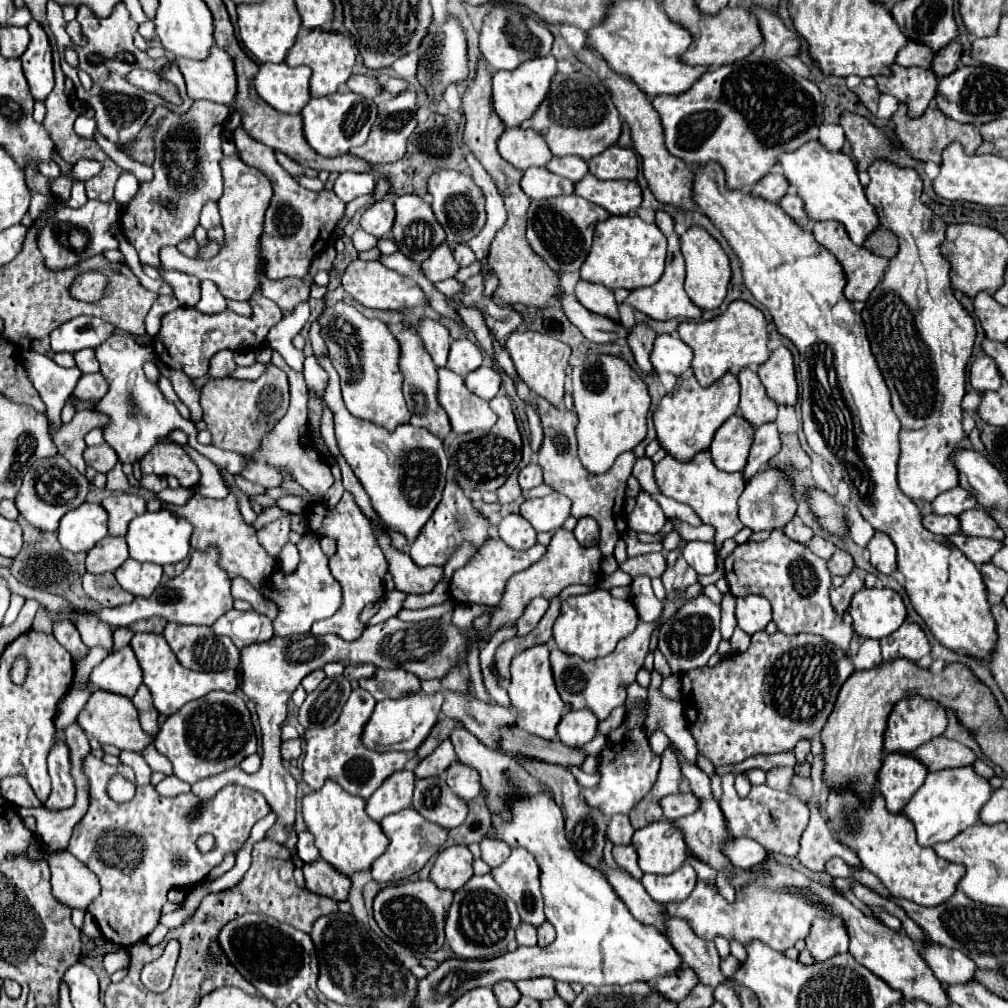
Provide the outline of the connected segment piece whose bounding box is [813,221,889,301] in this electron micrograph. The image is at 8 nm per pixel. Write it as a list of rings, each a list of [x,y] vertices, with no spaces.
[[[821,221],[821,223],[815,223],[813,227],[813,235],[817,239],[817,243],[821,243],[823,247],[827,247],[837,259],[839,263],[843,265],[845,269],[845,275],[847,275],[847,287],[845,287],[845,297],[849,301],[867,301],[871,291],[879,285],[887,265],[889,265],[889,259],[881,257],[881,255],[875,255],[871,253],[869,249],[865,247],[857,247],[849,241],[849,235],[845,233],[845,227],[839,223],[839,221]]]

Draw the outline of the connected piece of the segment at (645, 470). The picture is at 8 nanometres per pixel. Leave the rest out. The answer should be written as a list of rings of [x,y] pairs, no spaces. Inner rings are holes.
[[[643,455],[643,457],[639,457],[636,459],[635,467],[633,467],[633,475],[637,477],[637,481],[641,483],[641,487],[645,489],[645,491],[649,491],[649,493],[661,493],[661,489],[659,489],[659,485],[657,485],[657,481],[655,481],[655,463],[653,463],[653,459],[651,457],[647,457],[647,455]]]

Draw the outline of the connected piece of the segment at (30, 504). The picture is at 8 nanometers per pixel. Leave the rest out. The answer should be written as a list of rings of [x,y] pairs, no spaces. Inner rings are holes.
[[[57,453],[55,457],[49,459],[41,459],[41,461],[33,461],[33,465],[29,465],[25,477],[23,477],[23,485],[15,497],[15,505],[19,509],[19,513],[37,529],[41,531],[57,531],[59,519],[85,503],[89,491],[89,483],[85,479],[83,473],[79,473],[61,453]]]

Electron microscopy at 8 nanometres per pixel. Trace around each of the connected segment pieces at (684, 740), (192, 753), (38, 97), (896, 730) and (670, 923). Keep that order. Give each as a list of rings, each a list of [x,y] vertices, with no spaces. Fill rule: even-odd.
[[[656,671],[651,672],[651,684],[649,685],[649,713],[645,721],[645,731],[647,735],[653,729],[661,729],[667,733],[671,743],[675,743],[677,749],[681,749],[681,755],[689,763],[697,763],[697,747],[695,739],[689,733],[689,721],[685,719],[683,703],[681,701],[671,701],[659,693],[662,676]]]
[[[213,691],[197,701],[189,701],[167,717],[157,733],[155,747],[171,761],[173,775],[193,785],[237,767],[245,757],[257,751],[257,737],[245,701],[237,693]]]
[[[37,21],[29,23],[31,43],[27,51],[21,55],[23,71],[31,89],[31,95],[35,101],[45,101],[45,97],[53,89],[53,65],[51,65],[51,45],[43,31],[43,27]],[[33,25],[33,33],[31,33]]]
[[[921,695],[905,697],[893,707],[893,711],[889,715],[887,729],[885,729],[885,751],[887,753],[895,753],[895,751],[897,753],[913,753],[917,747],[921,747],[929,739],[943,735],[945,727],[947,727],[947,713],[939,701],[925,699]]]
[[[669,917],[665,921],[669,931],[669,941],[673,949],[677,949],[681,961],[695,969],[701,983],[717,987],[719,981],[725,981],[725,977],[719,971],[719,953],[713,945],[713,941],[701,941],[687,925],[687,921],[681,921],[677,917]]]

